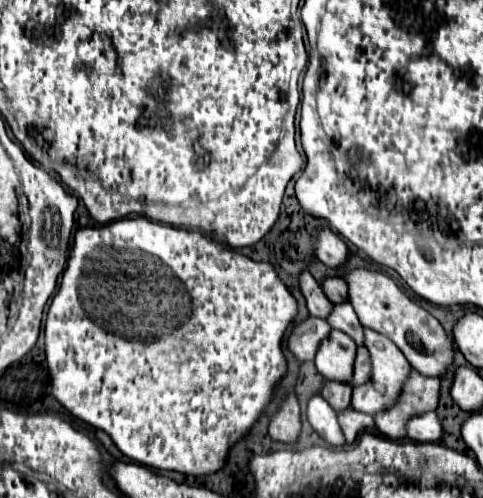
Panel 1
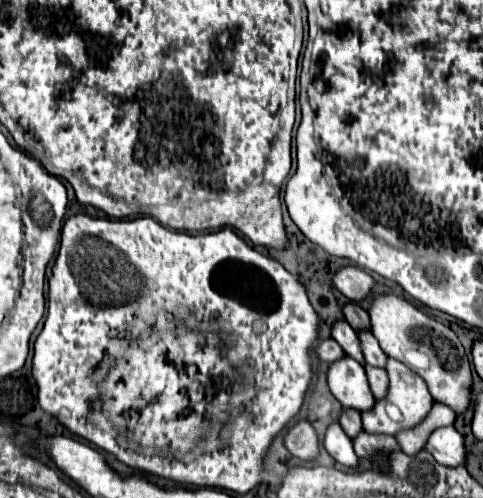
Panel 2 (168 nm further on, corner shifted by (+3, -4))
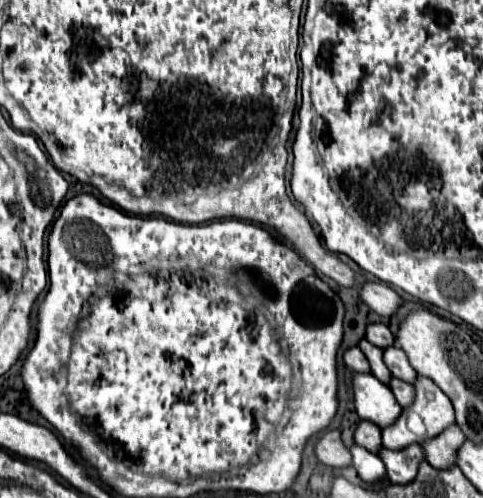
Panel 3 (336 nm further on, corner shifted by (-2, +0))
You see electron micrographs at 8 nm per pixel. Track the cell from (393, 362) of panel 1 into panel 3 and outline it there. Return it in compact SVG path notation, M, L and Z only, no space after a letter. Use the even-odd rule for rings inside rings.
M418 374L412 386L414 386L414 402L407 408L403 408L400 417L394 424L382 428L382 446L384 448L404 448L406 444L421 444L426 438L433 438L454 422L454 408L452 408L448 396L444 396L442 390L430 378Z

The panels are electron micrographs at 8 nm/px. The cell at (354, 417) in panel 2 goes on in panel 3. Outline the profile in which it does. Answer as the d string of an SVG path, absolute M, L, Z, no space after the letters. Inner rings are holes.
M360 420L360 424L356 426L356 430L354 430L354 440L362 446L362 448L366 448L366 450L370 450L370 452L378 452L378 448L382 446L382 440L380 440L380 428L376 426L376 424L372 424L372 422L368 422L368 420Z

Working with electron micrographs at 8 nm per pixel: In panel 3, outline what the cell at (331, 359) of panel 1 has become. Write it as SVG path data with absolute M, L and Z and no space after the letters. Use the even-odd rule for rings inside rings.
M354 372L352 392L354 392L354 406L358 416L362 420L370 420L378 424L380 428L386 428L386 424L392 424L394 416L402 412L390 388L382 384L374 374Z

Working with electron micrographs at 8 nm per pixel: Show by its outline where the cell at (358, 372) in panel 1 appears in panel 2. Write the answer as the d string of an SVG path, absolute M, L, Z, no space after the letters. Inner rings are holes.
M365 366L367 378L369 378L369 386L375 394L377 400L385 398L385 392L389 388L389 376L383 372L383 368L373 368L373 366Z

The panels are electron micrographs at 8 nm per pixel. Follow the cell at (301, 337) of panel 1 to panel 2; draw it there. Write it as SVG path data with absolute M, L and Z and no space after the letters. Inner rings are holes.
M329 338L329 340L323 340L319 346L317 346L317 356L321 358L321 360L325 360L325 362L337 362L337 360L341 360L343 356L345 356L345 352L343 352L343 348L333 340L333 338Z

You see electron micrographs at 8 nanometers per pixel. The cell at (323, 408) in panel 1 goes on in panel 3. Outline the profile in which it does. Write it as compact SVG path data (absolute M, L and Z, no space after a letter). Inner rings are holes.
M352 444L350 454L352 454L352 466L356 468L356 472L362 480L376 482L386 476L386 470L382 468L382 460L378 460L376 454L368 452L366 448L362 448L358 444Z

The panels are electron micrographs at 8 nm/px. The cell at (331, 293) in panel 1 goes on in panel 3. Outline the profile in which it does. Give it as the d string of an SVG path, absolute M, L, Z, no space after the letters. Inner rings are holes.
M372 322L366 328L366 340L376 344L378 348L386 348L386 344L394 344L394 334L382 322Z

